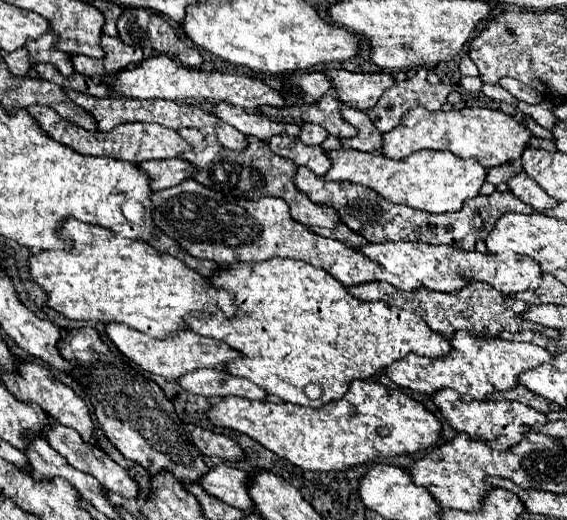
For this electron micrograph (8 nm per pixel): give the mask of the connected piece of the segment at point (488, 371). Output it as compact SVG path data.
M455 331L451 337L445 337L445 339L451 345L451 351L447 355L429 359L429 357L411 353L405 359L399 359L397 363L387 365L385 375L399 387L405 387L411 391L431 395L443 387L449 387L467 399L483 401L485 395L489 395L491 391L507 391L515 387L517 385L515 379L521 371L527 371L551 359L551 353L547 349L533 343L503 341L499 337L481 339L471 335L469 331Z

